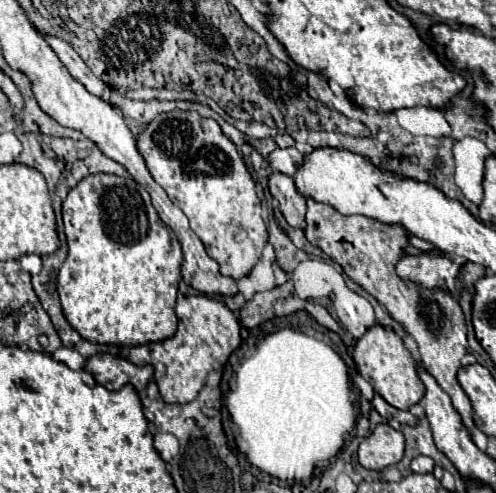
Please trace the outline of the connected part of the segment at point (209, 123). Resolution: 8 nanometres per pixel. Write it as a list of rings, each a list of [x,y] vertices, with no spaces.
[[[194,111],[160,113],[136,135],[136,147],[154,181],[184,211],[192,231],[206,243],[206,253],[218,261],[220,273],[232,279],[246,277],[258,263],[268,233],[254,181],[236,147],[222,135],[218,123]]]

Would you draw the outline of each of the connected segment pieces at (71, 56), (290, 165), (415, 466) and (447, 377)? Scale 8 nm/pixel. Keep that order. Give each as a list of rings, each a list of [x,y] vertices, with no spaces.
[[[44,35],[44,39],[46,39],[48,45],[56,51],[56,55],[58,55],[60,61],[64,63],[64,67],[70,71],[70,75],[72,75],[76,81],[80,81],[80,83],[88,89],[88,93],[92,93],[92,95],[96,95],[96,97],[102,99],[102,95],[104,95],[104,91],[108,89],[108,85],[106,85],[104,81],[100,81],[100,79],[86,67],[86,63],[80,59],[80,55],[78,55],[66,41],[62,41],[62,39],[58,39],[58,37]]]
[[[296,147],[274,149],[272,153],[268,153],[268,163],[270,163],[272,171],[278,171],[278,173],[284,173],[284,175],[290,175],[290,177],[296,173],[302,159],[304,159],[304,153],[298,151]]]
[[[420,455],[420,457],[416,457],[416,459],[412,461],[410,469],[412,469],[414,473],[430,473],[430,471],[434,469],[434,461],[432,461],[430,457],[426,457],[426,455]]]
[[[308,201],[308,213],[306,213],[306,237],[312,245],[320,247],[330,259],[334,259],[344,273],[364,287],[380,305],[386,307],[392,319],[402,323],[402,327],[416,339],[420,359],[424,369],[438,381],[438,385],[450,395],[454,409],[460,413],[464,427],[474,433],[474,413],[472,403],[468,401],[468,395],[460,387],[456,373],[460,369],[460,359],[466,353],[466,323],[462,309],[454,297],[450,297],[446,291],[428,291],[418,287],[412,281],[402,281],[396,275],[396,261],[402,257],[406,249],[406,229],[398,225],[386,225],[370,217],[362,215],[340,215],[334,207]]]

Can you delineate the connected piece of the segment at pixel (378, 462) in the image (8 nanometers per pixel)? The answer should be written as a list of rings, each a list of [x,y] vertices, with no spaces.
[[[388,423],[378,425],[358,447],[360,465],[366,469],[384,469],[404,457],[404,435]]]

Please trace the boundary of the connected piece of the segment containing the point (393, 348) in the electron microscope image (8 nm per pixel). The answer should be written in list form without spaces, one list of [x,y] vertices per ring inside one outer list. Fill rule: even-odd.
[[[374,325],[360,337],[352,349],[354,363],[360,371],[360,375],[374,387],[374,391],[384,397],[392,407],[396,409],[408,409],[410,405],[418,403],[424,395],[424,383],[420,381],[416,373],[416,361],[412,359],[410,351],[404,347],[402,339],[382,325]]]

